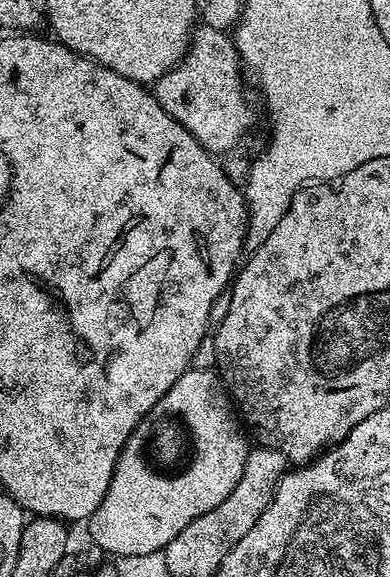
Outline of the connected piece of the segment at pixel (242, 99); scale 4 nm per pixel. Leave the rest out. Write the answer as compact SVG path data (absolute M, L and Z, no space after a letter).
M206 25L191 32L191 43L183 60L153 84L155 100L197 141L216 157L223 157L247 135L255 123L255 107L243 88L245 72L239 61L239 50L228 32Z

